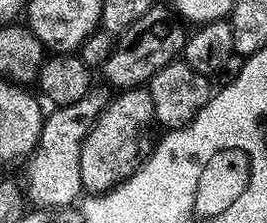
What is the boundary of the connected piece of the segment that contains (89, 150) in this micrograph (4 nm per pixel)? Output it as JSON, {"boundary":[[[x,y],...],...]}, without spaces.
{"boundary":[[[140,87],[138,89],[125,89],[119,92],[116,92],[112,96],[110,103],[105,107],[105,111],[101,111],[101,115],[95,118],[95,126],[88,131],[83,140],[83,146],[81,147],[81,183],[83,184],[84,190],[91,195],[102,195],[108,193],[110,189],[116,189],[121,182],[127,181],[132,177],[136,171],[143,166],[143,162],[151,156],[153,152],[153,137],[151,141],[151,125],[156,124],[155,112],[153,111],[153,99],[151,98],[150,88]]]}

